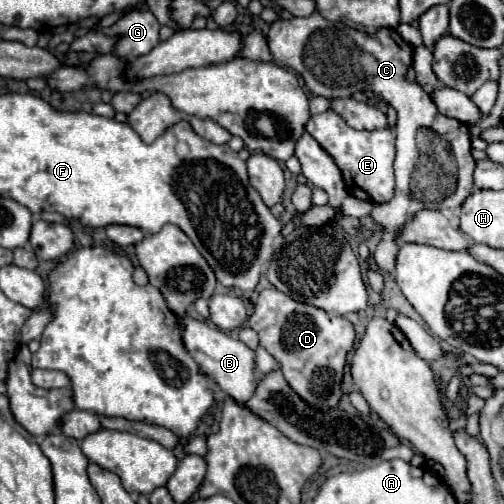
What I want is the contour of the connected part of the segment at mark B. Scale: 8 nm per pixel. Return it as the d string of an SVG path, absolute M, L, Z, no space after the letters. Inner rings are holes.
M182 318L182 340L184 340L184 348L200 364L200 370L204 374L210 374L214 382L228 396L232 396L236 402L242 402L242 404L254 396L256 386L258 386L258 376L254 372L256 370L256 352L252 348L248 348L236 336L230 336L194 318Z

